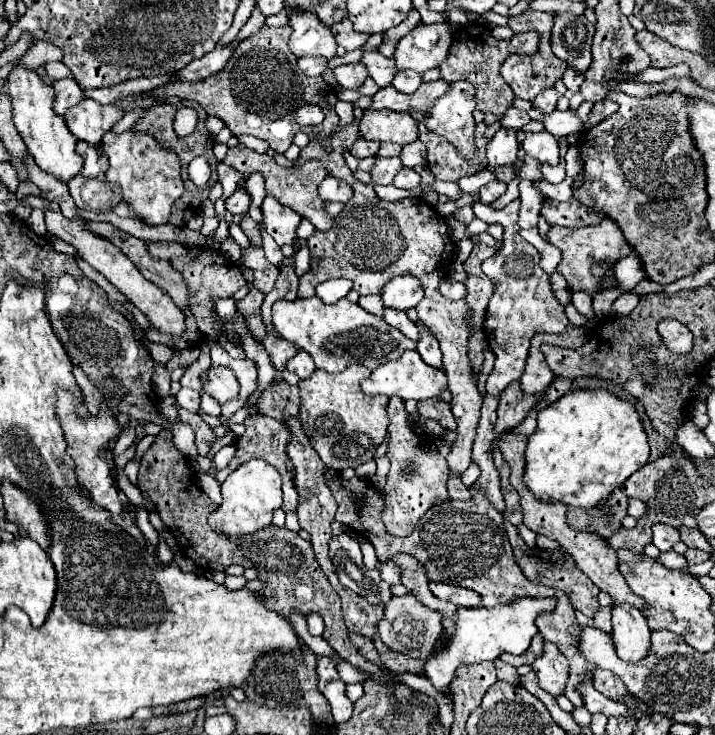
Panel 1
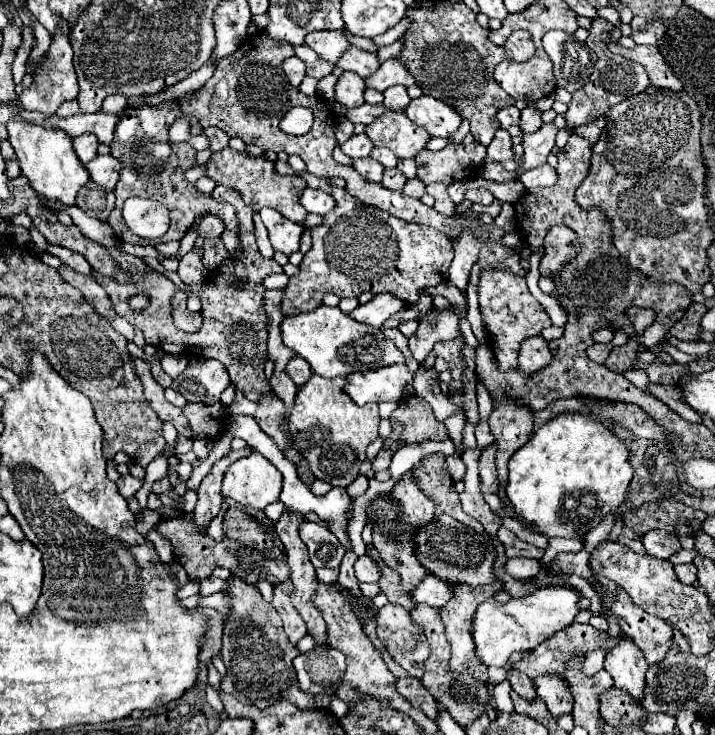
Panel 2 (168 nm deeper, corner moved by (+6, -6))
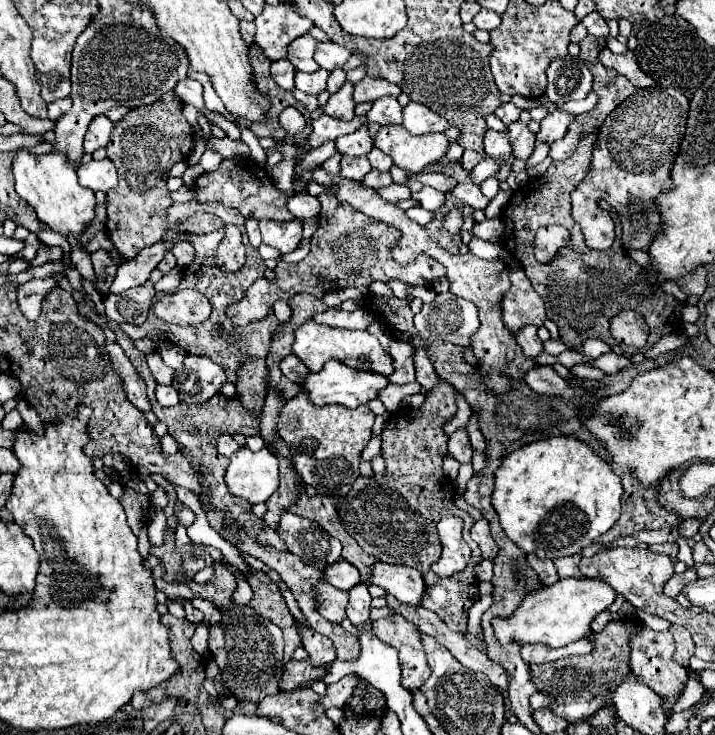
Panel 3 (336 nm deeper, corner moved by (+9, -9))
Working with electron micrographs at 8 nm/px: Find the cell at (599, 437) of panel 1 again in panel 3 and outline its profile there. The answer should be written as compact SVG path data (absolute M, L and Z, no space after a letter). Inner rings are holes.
M575 438L531 442L507 454L495 470L493 508L507 538L541 560L581 552L621 516L621 478L587 444Z

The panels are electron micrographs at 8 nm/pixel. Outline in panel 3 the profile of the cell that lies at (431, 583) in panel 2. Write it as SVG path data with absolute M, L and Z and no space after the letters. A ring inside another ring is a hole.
M375 562L373 572L369 576L369 584L381 586L385 592L395 596L403 604L421 604L421 596L425 592L425 582L415 568L395 566Z

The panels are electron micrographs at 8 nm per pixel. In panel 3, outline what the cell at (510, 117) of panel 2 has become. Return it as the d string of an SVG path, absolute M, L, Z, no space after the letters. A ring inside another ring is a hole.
M507 102L507 104L501 104L501 106L495 110L495 114L503 120L503 124L505 124L505 126L509 126L509 124L513 124L513 122L517 122L517 120L519 120L521 110L519 110L515 104Z

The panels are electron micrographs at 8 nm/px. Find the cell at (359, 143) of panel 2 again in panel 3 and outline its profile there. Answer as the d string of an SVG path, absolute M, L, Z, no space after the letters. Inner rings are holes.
M367 124L357 128L353 134L337 138L335 146L337 146L337 150L341 154L347 154L347 156L365 156L373 148L373 140L371 140L371 136L367 132Z

